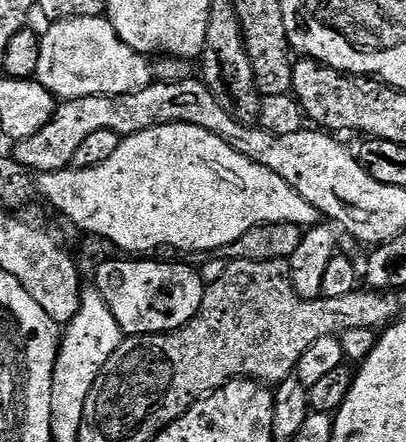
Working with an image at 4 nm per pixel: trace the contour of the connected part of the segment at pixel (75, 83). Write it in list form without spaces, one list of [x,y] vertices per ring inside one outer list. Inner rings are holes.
[[[77,16],[53,21],[40,42],[40,59],[35,79],[57,99],[78,100],[92,96],[125,96],[138,93],[153,83],[151,63],[143,53],[132,50],[116,34],[107,17]]]

